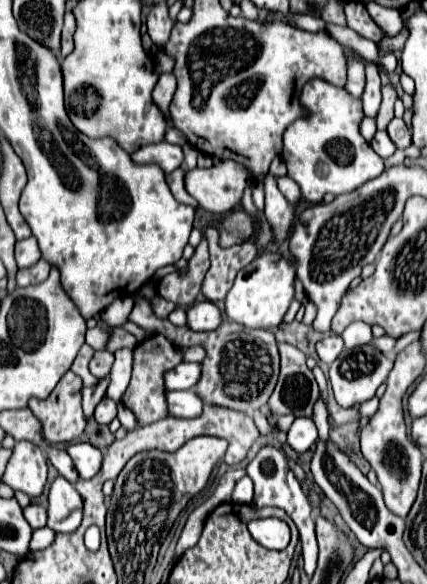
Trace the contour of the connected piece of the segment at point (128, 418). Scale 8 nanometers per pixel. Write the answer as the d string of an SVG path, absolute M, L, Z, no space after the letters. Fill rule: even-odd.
M119 405L119 415L117 415L117 417L119 417L119 421L121 421L121 427L127 429L127 433L131 433L131 431L135 431L135 429L139 427L133 411L127 409L127 407L123 407L123 405Z

